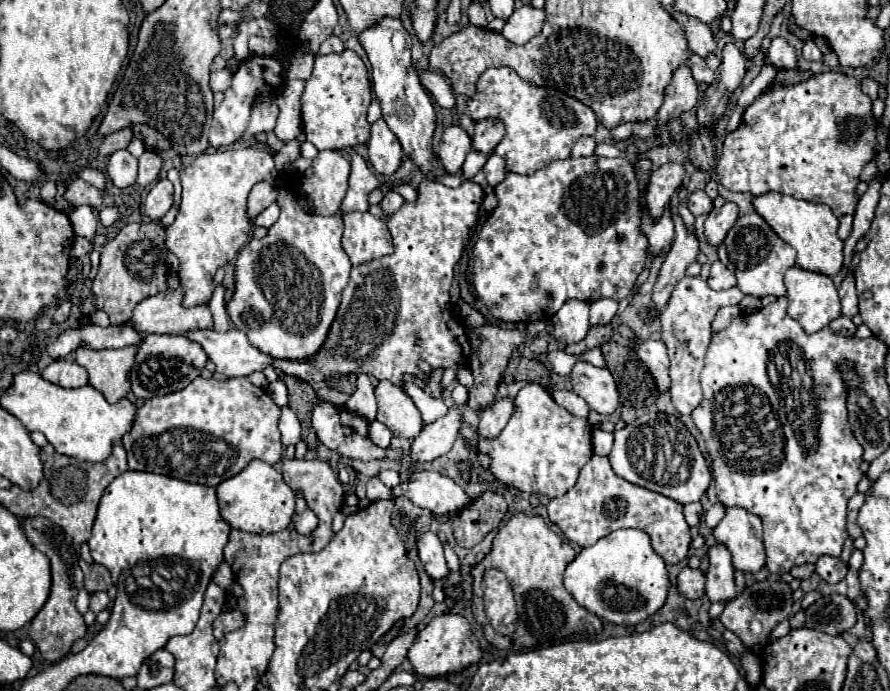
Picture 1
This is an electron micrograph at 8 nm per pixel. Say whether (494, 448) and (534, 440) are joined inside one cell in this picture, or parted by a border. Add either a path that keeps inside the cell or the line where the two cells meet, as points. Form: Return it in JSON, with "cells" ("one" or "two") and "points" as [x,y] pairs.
{"cells":"one","points":[[499,451]]}

